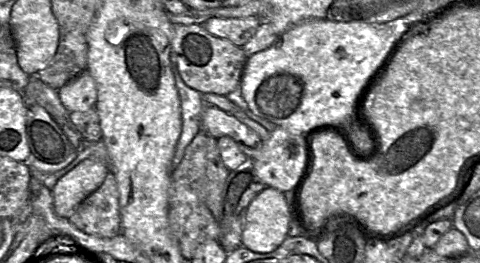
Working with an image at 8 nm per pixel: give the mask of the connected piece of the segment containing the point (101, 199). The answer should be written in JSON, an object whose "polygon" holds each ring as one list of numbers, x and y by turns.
{"polygon":[[109,171,101,186,79,204,69,220,89,235,111,238,121,233,119,193,112,172]]}

